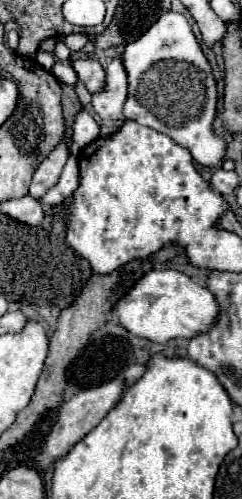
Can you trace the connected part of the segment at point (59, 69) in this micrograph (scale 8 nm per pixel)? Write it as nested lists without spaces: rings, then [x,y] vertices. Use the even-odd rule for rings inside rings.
[[[55,62],[55,66],[53,66],[51,74],[53,74],[59,82],[73,84],[73,86],[77,84],[77,74],[75,74],[75,70],[71,68],[71,64],[69,64],[69,62]]]

